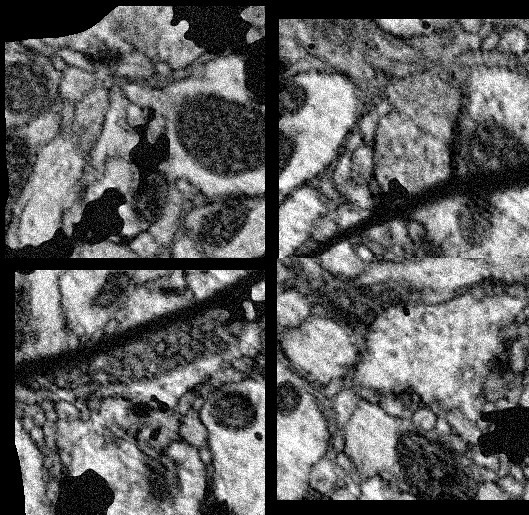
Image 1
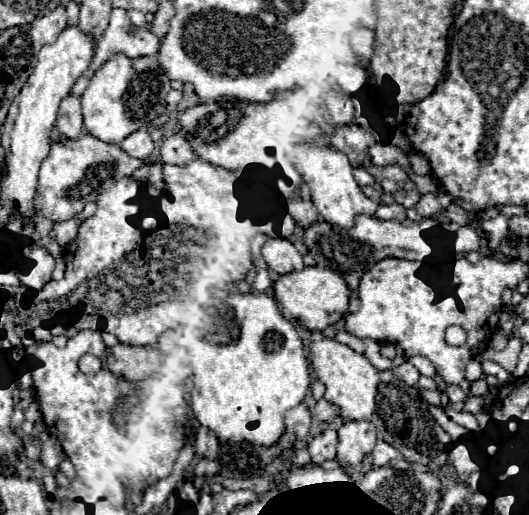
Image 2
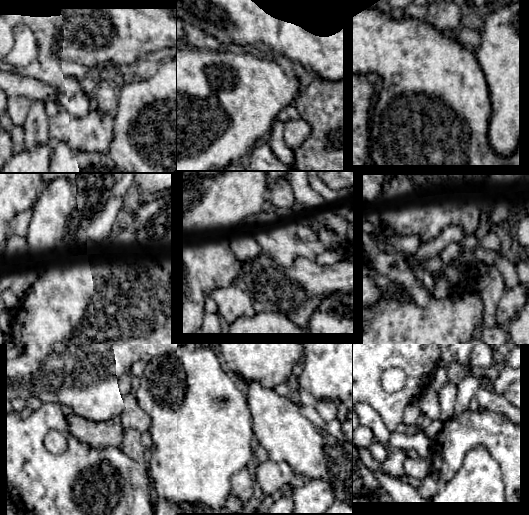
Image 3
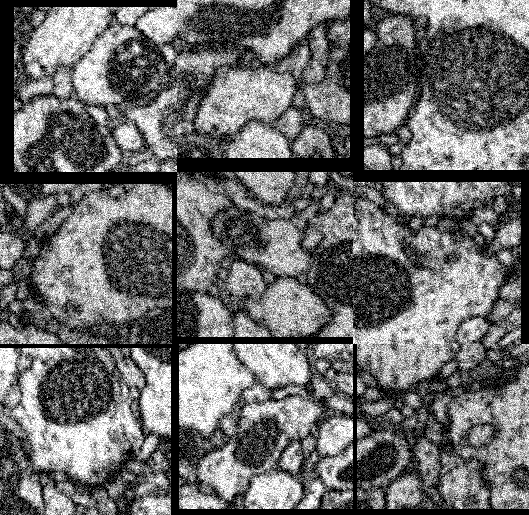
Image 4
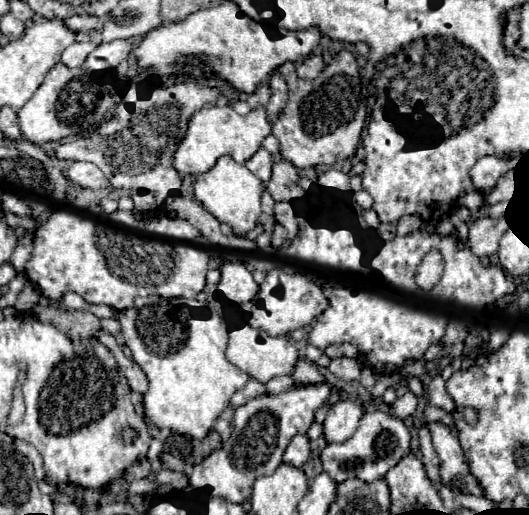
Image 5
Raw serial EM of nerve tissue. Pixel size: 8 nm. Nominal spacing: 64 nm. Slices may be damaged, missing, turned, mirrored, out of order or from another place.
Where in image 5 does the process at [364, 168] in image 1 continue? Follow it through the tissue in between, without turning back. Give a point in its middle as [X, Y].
[310, 69]

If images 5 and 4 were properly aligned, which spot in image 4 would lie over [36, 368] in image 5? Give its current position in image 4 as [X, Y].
[36, 361]

